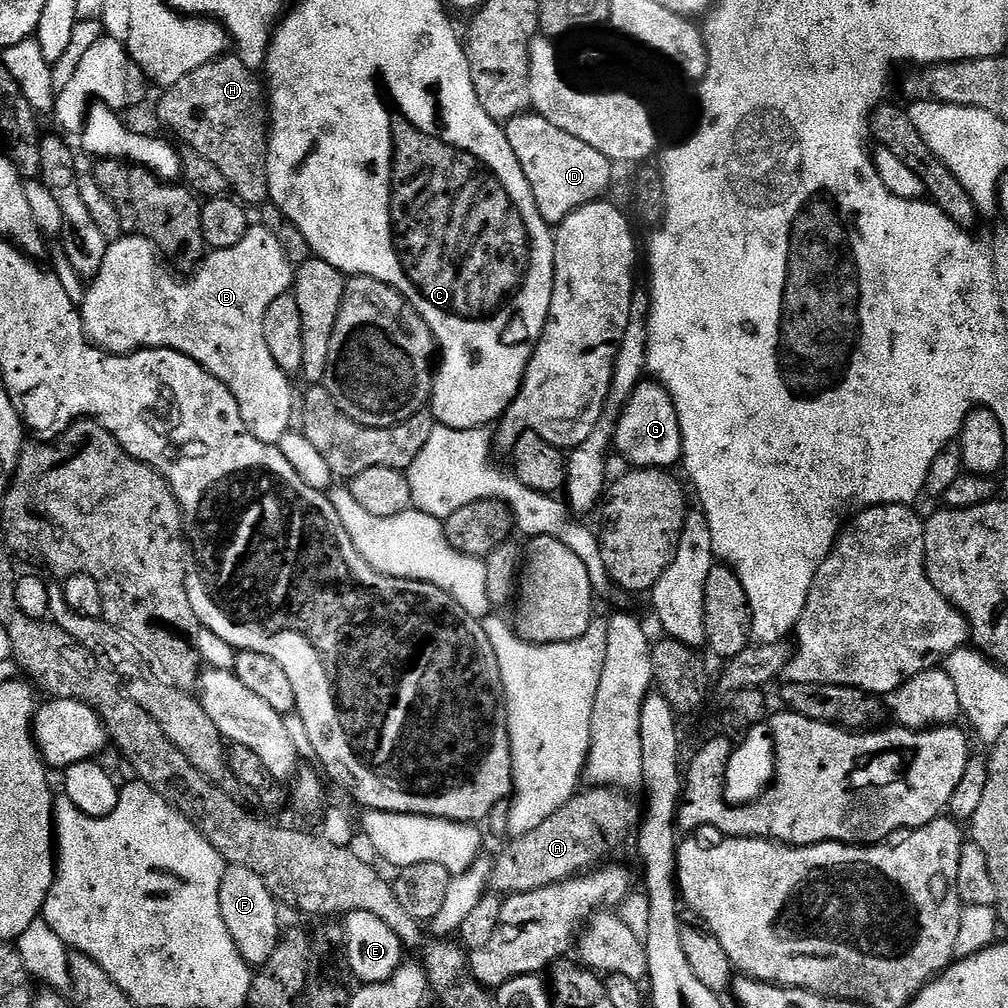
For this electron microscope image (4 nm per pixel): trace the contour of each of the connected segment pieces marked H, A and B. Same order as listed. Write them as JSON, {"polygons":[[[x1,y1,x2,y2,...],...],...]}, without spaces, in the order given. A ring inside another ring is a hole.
{"polygons":[[[225,54,218,57,214,62,206,62,206,66,198,66,198,70,194,70,190,74,186,74,186,78,182,78,182,82,178,82,172,88,167,89,163,93,164,97,160,100,160,120,164,124,168,124,168,128,176,136,181,136,187,147,198,151,200,155,204,155,215,166,220,168,222,174,225,175,226,182,229,183,230,189,245,205,263,206,269,203,270,197,268,194,268,134,270,131,270,104,266,99,266,88,256,77,257,73,241,62,239,55]],[[599,786,587,790,589,792,577,791,557,812,550,814,542,826,534,826,526,835,515,837,513,844,500,857,495,857,490,881,493,893,517,896,571,880,599,865,607,848,622,843,637,831,642,808,628,797,631,795]],[[252,226,238,246,209,251,191,273,192,280,175,280,164,269,163,263,165,261,158,255,158,249,144,236,125,234,111,241,102,270,87,285,84,303,79,305,80,317,84,320,84,335,96,347,113,356,126,356,142,348,169,348,186,354,214,378,221,380,230,394,234,394,238,410,250,434,254,434,258,442,279,445,282,434,293,427,292,384,288,381,291,380,289,373,280,369,266,347,262,322,266,318,266,310,270,310,270,302,289,295,293,287,294,266,286,258,286,250,282,250,278,238,274,238,270,230]]]}

